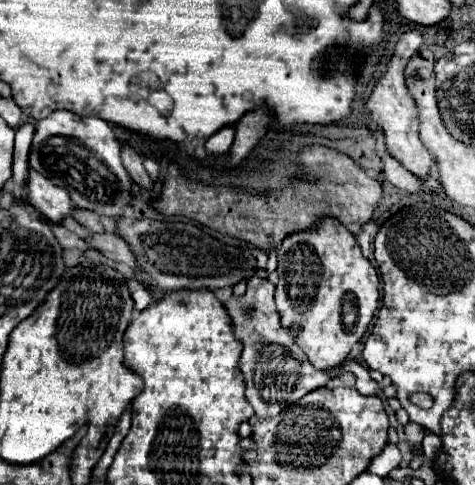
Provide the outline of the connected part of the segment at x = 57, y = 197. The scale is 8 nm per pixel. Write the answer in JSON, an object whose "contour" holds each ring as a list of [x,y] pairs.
{"contour":[[[28,170],[24,194],[28,196],[28,202],[52,222],[62,222],[62,218],[70,216],[74,210],[74,202],[70,202],[66,190],[54,186],[54,182],[48,182],[48,178],[42,178],[36,170]]]}

